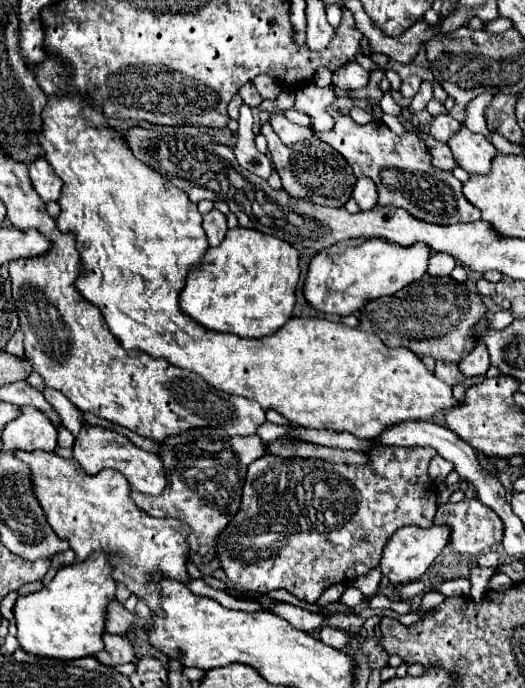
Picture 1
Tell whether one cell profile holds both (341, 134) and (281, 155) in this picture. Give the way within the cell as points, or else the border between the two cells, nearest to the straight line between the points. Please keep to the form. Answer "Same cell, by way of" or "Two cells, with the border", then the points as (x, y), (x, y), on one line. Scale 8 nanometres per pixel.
Two cells, with the border (321, 142), (337, 149), (337, 152), (345, 158), (358, 179)

